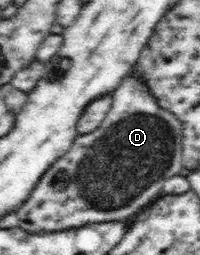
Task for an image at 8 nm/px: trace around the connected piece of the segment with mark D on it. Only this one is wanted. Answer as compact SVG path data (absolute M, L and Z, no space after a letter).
M131 72L119 83L111 97L111 108L101 126L93 132L77 135L71 148L39 179L30 198L17 207L17 226L25 232L59 232L81 228L87 223L130 220L142 208L163 195L163 182L178 175L184 168L181 146L183 125L173 113L159 107L147 84Z

